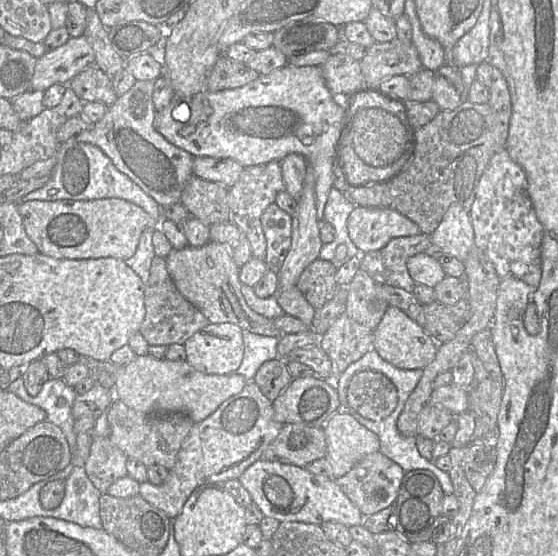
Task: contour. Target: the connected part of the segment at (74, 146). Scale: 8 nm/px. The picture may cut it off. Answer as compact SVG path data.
M75 137L60 144L57 163L50 180L41 188L31 191L21 202L44 200L94 200L104 198L121 198L132 202L145 210L153 219L161 221L161 209L158 202L149 196L138 184L126 174L119 171L111 159L97 146L78 141Z

